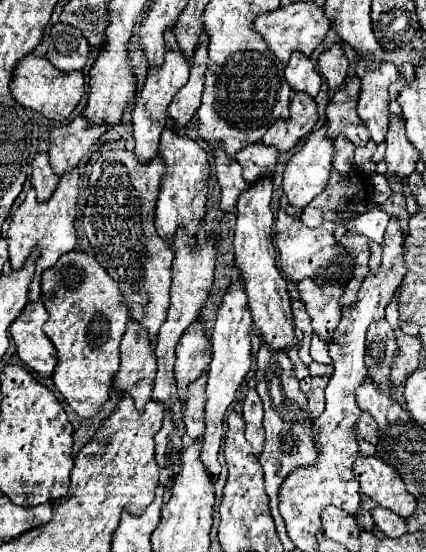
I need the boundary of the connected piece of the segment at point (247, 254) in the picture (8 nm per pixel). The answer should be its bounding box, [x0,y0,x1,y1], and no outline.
[233,176,297,352]

